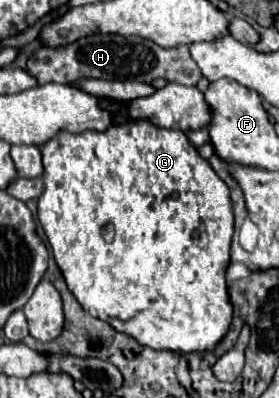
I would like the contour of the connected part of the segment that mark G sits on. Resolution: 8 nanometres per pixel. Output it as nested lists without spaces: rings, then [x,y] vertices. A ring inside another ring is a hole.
[[[126,120],[124,124],[112,124],[104,132],[86,130],[80,134],[58,132],[42,146],[42,164],[44,164],[44,192],[38,198],[38,220],[46,232],[46,238],[52,246],[54,258],[58,268],[64,274],[64,280],[82,308],[112,324],[118,332],[124,332],[136,338],[138,344],[154,348],[154,350],[180,350],[180,352],[204,352],[212,350],[228,332],[232,322],[232,304],[228,300],[228,286],[226,286],[226,268],[230,264],[230,240],[234,234],[234,215],[230,190],[212,170],[210,162],[204,160],[194,144],[182,130],[166,130],[150,120]],[[110,222],[116,228],[116,236],[112,242],[104,242],[100,236],[100,228]]]

